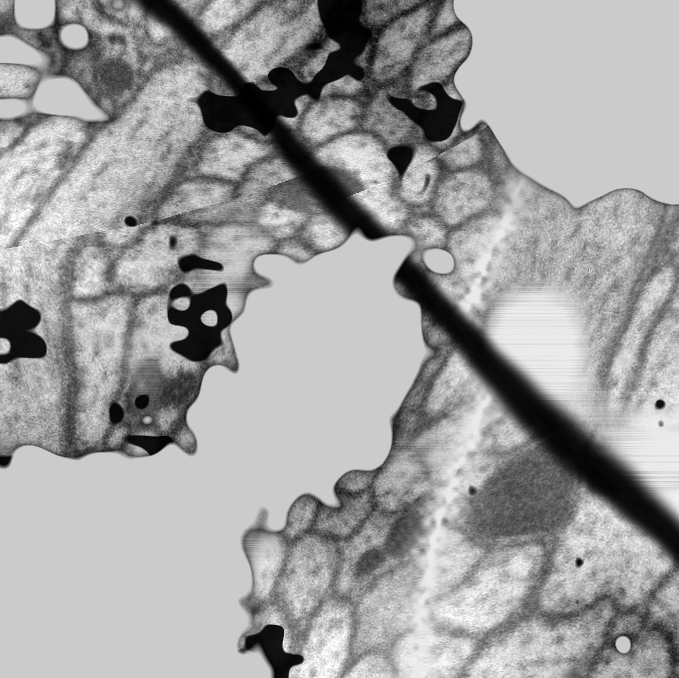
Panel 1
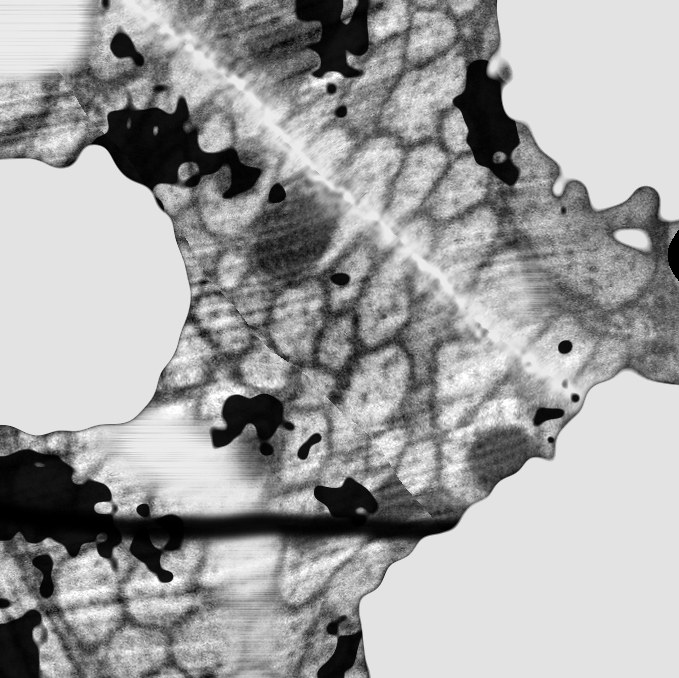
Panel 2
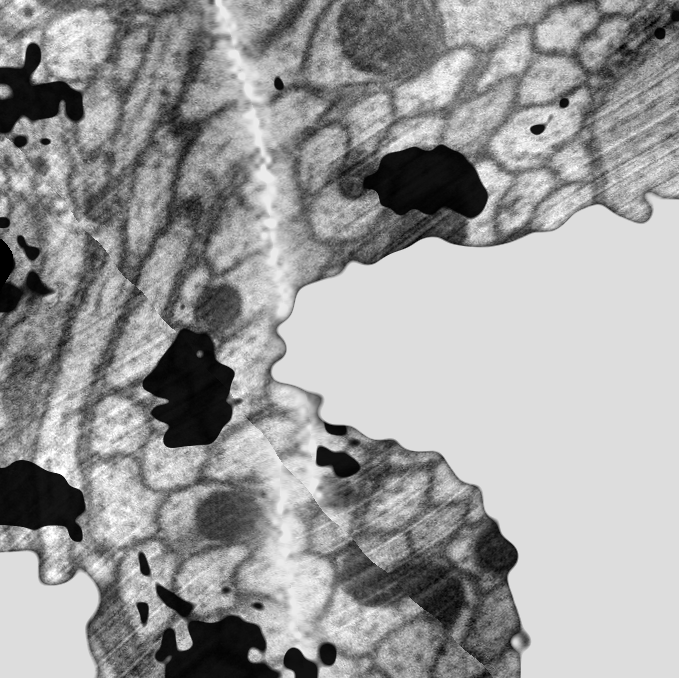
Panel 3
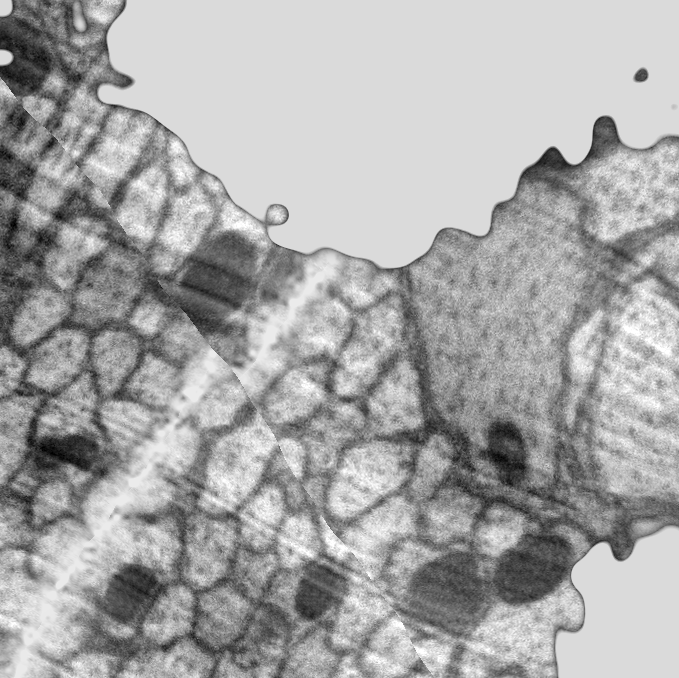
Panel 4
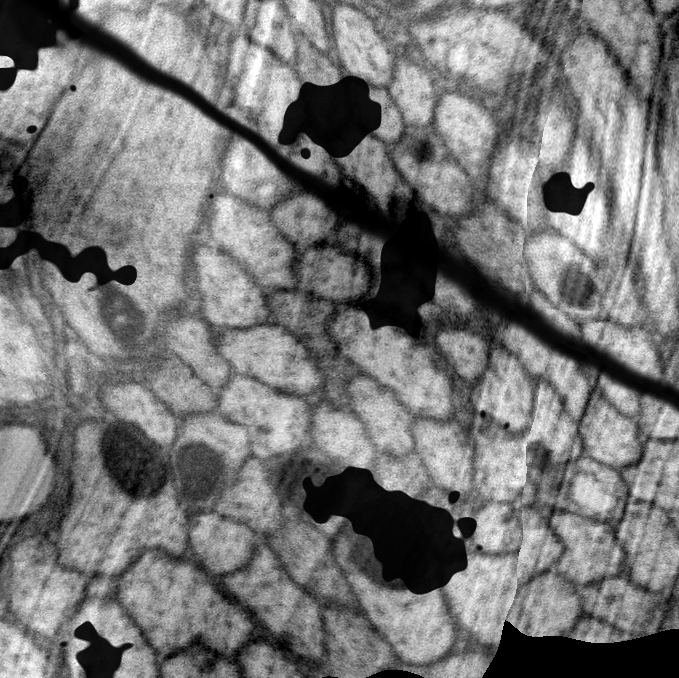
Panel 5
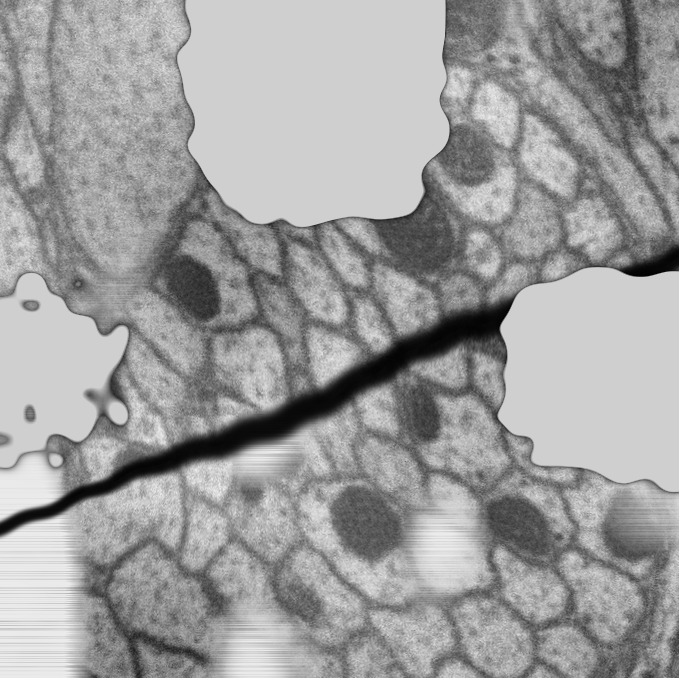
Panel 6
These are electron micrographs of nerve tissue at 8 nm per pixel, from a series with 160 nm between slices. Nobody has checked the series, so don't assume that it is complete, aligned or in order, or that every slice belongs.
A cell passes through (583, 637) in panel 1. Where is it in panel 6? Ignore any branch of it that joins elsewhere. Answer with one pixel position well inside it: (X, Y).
(149, 594)

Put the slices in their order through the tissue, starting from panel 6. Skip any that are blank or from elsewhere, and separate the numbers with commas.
6, 2, 3, 5, 4, 1

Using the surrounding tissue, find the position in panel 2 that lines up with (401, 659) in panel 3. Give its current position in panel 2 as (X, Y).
(337, 608)

